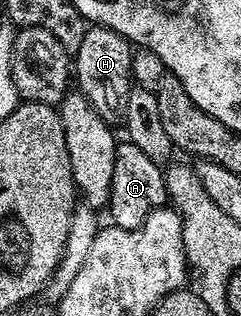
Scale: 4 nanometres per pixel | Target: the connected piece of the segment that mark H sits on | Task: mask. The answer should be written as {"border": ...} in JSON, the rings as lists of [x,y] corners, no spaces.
{"border":[[[102,25],[87,28],[84,43],[80,43],[73,58],[72,69],[76,74],[76,85],[78,81],[77,88],[86,94],[86,98],[94,104],[94,108],[107,119],[113,118],[113,113],[117,109],[119,112],[126,104],[126,98],[132,88],[131,58],[131,42]]]}

